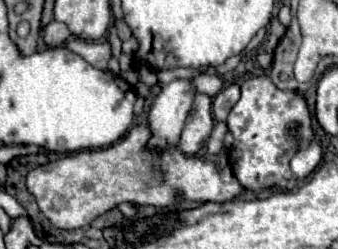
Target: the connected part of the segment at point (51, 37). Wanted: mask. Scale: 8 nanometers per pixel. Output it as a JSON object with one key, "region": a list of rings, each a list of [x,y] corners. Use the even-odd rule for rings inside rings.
{"region":[[[58,21],[48,23],[46,29],[44,29],[44,41],[46,41],[48,47],[60,47],[60,45],[64,45],[64,41],[68,41],[70,35],[72,33],[68,31],[68,27],[64,23],[58,23]]]}

